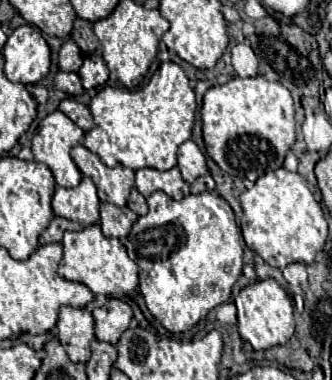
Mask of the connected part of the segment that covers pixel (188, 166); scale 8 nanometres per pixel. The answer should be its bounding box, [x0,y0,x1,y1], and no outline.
[178,139,208,183]

